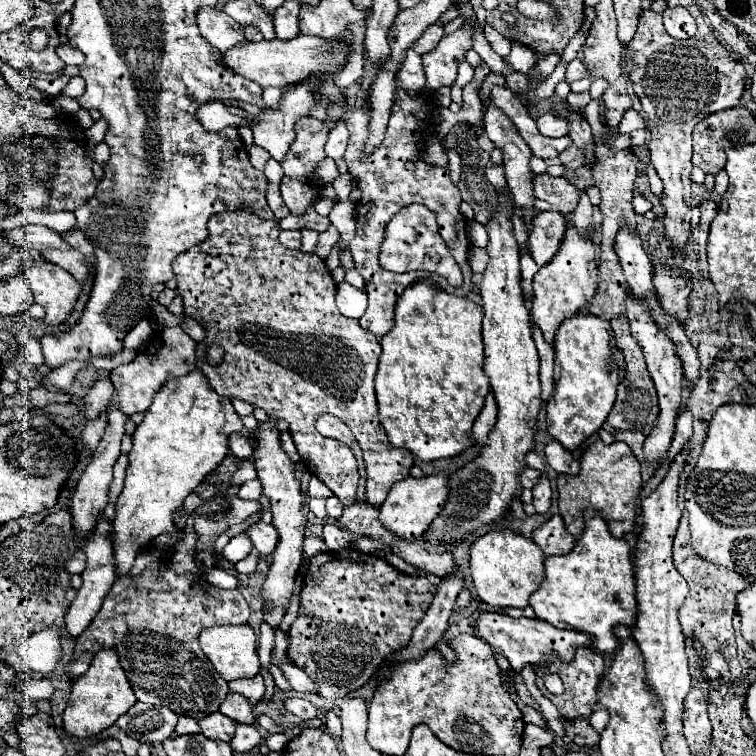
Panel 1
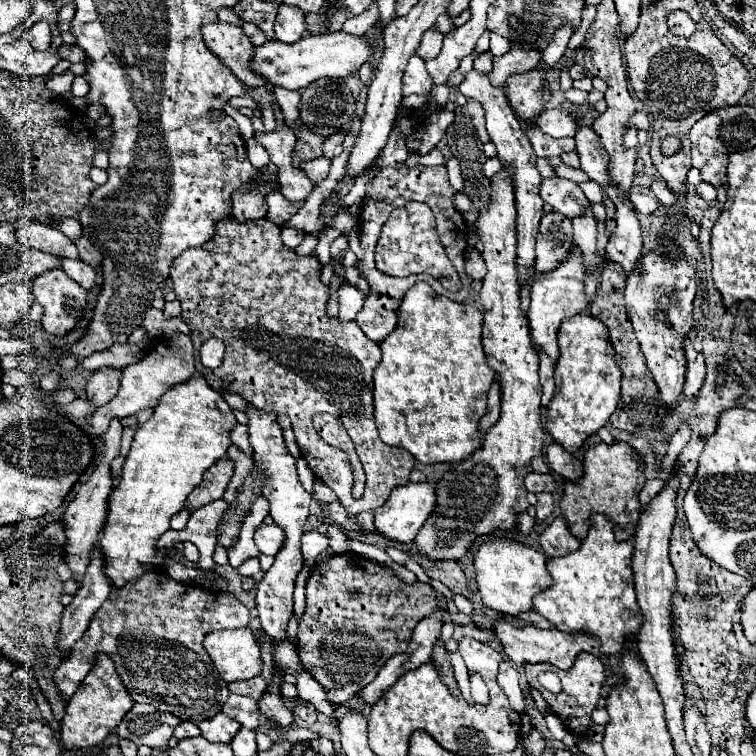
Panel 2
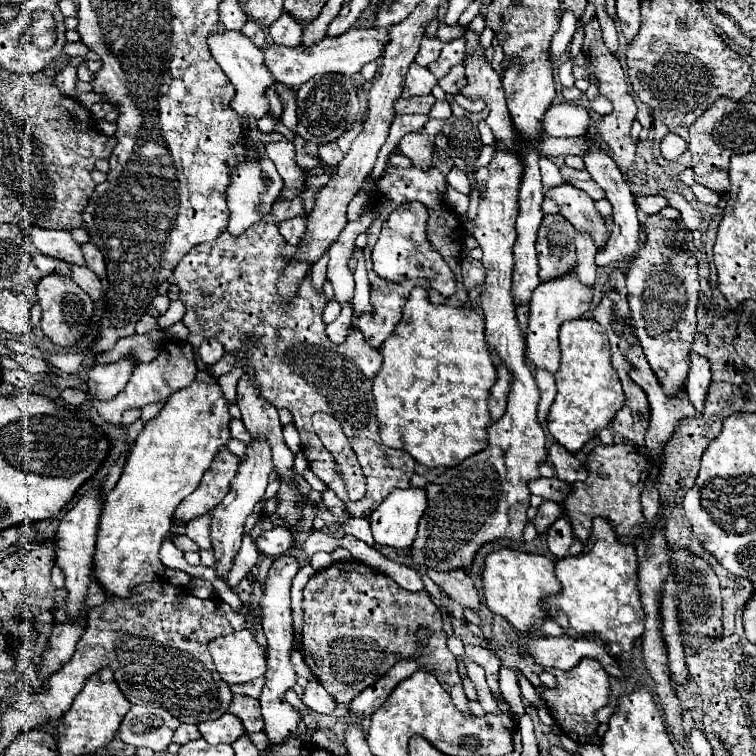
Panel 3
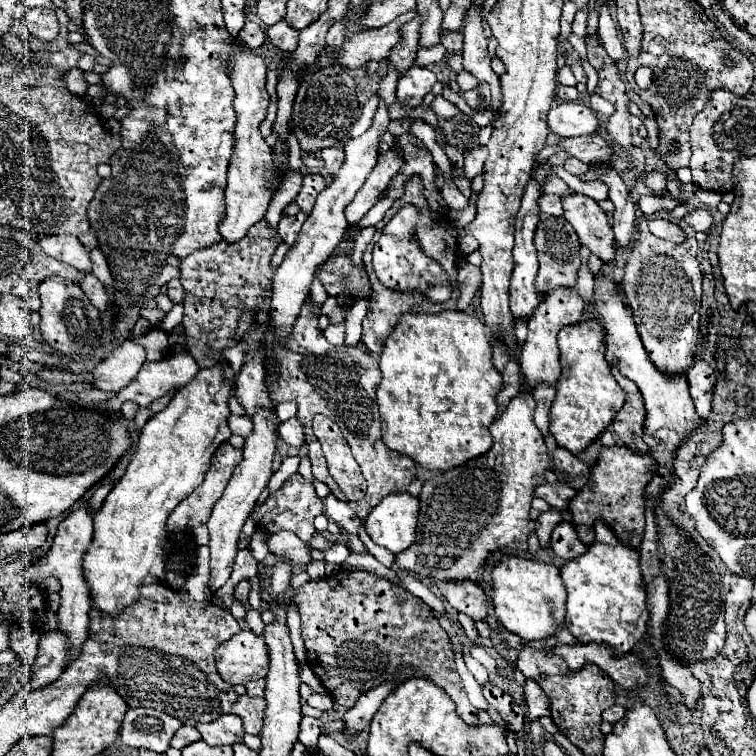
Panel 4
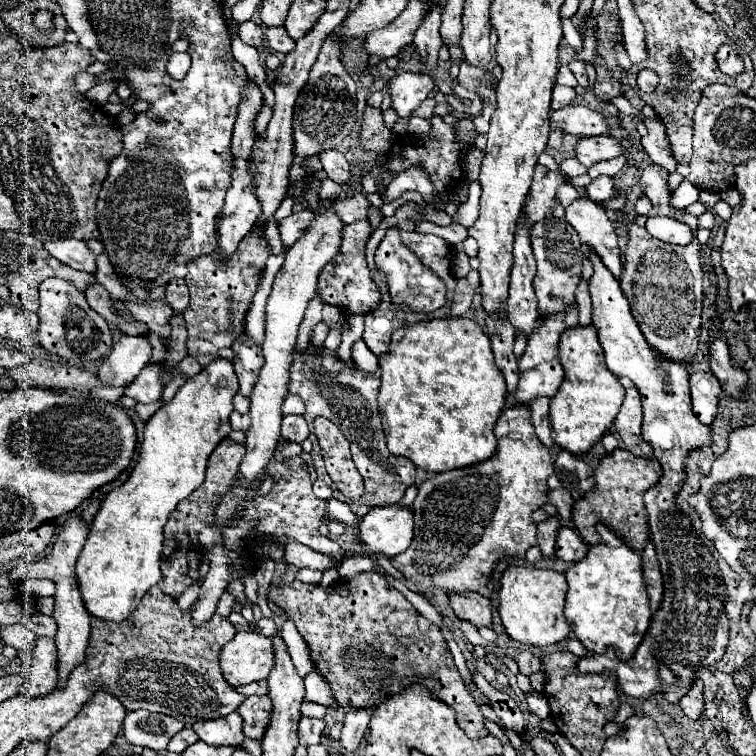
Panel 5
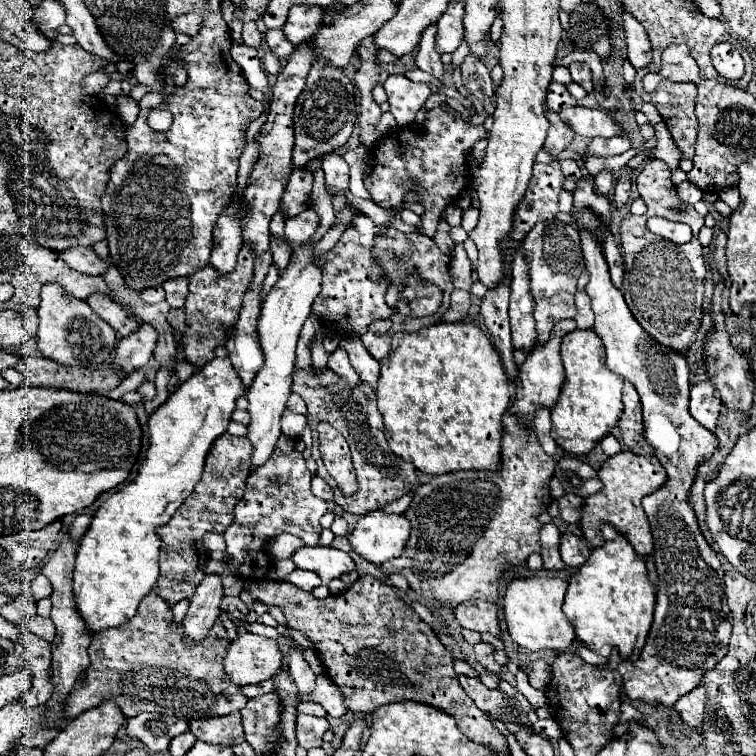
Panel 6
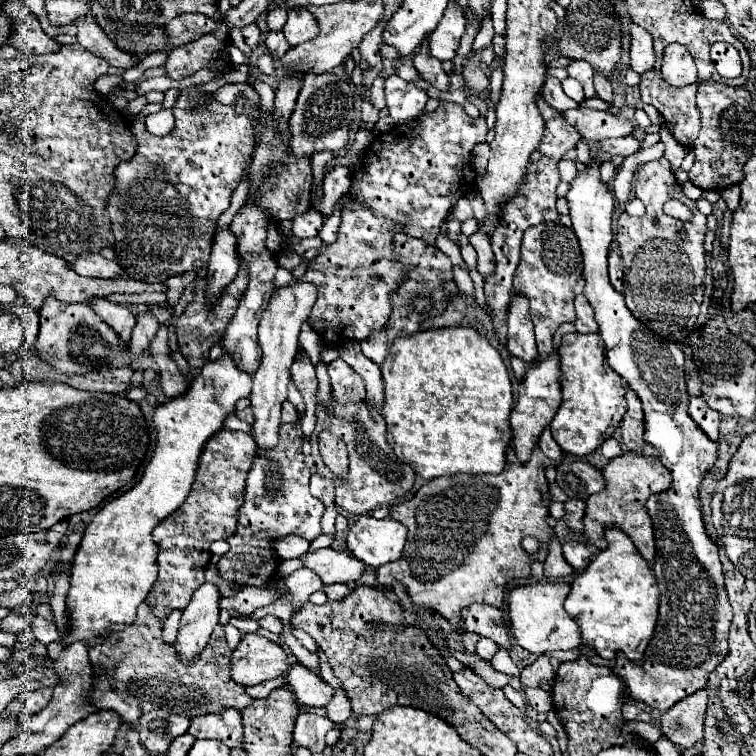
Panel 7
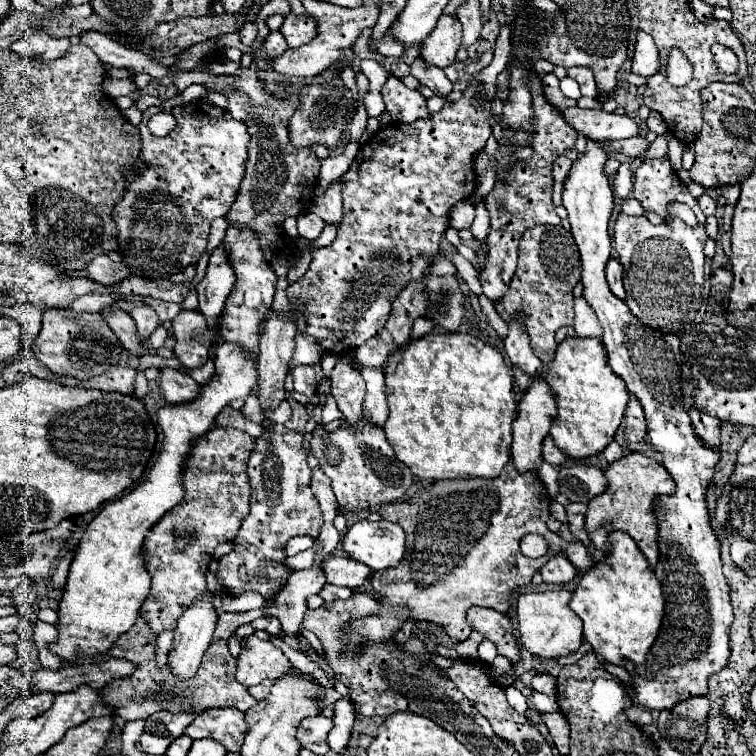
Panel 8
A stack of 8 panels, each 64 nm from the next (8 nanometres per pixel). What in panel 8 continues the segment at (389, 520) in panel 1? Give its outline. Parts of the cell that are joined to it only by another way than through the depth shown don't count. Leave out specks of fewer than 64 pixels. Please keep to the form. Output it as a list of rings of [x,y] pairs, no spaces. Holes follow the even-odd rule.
[[[360,520],[342,538],[344,552],[376,570],[398,566],[404,556],[404,532],[392,522]]]

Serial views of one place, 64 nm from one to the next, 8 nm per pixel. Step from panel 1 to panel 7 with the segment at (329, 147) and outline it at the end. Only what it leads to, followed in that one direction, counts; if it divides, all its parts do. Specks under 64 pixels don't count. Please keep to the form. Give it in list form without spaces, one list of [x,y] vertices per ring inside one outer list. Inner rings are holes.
[[[334,168],[332,172],[328,172],[328,176],[324,178],[324,196],[320,202],[314,202],[314,208],[322,214],[322,216],[332,216],[338,200],[348,192],[350,188],[350,170],[348,168]]]

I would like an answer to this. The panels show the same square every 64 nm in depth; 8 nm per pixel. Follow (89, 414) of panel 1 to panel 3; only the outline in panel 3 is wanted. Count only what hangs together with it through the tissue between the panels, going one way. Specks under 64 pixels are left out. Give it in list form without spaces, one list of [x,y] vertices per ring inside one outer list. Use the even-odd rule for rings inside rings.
[[[132,352],[118,362],[92,366],[88,378],[88,392],[98,400],[114,398],[128,384],[134,366],[136,366],[136,358]]]

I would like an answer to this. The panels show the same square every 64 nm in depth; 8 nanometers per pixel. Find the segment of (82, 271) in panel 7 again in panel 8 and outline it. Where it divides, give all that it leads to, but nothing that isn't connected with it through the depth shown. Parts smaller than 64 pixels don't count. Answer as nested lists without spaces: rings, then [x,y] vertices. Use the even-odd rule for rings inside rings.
[[[106,254],[94,258],[94,262],[90,262],[86,274],[90,280],[94,280],[102,286],[114,286],[132,276],[132,272],[126,268],[124,262],[114,262]]]

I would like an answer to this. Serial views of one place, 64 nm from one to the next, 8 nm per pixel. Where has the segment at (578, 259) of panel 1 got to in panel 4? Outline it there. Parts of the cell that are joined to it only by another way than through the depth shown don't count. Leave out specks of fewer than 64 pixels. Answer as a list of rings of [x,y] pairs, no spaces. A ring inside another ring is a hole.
[[[556,288],[554,292],[546,294],[540,300],[540,306],[536,308],[534,316],[528,322],[528,340],[520,350],[520,372],[522,372],[522,386],[528,390],[534,390],[538,384],[550,384],[552,388],[558,382],[560,376],[560,352],[558,352],[558,344],[556,344],[556,336],[560,332],[560,328],[568,326],[568,324],[576,324],[580,322],[584,310],[584,302],[578,296],[578,292],[572,288]]]

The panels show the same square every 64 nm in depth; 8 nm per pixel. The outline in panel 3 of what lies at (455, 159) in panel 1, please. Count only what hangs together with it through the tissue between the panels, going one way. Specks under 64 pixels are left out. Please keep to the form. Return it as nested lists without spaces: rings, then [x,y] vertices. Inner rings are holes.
[[[452,168],[448,172],[448,182],[462,194],[470,194],[470,182],[466,178],[466,174],[462,174],[458,168]]]

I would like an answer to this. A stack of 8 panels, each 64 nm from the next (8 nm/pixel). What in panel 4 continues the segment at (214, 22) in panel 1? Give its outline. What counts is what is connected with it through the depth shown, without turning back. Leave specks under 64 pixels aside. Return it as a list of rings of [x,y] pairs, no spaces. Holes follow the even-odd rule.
[[[240,38],[232,40],[234,46],[234,62],[230,64],[230,80],[236,90],[234,110],[236,110],[236,128],[234,128],[234,152],[230,156],[230,168],[228,168],[228,186],[226,186],[226,216],[222,218],[222,224],[218,226],[218,232],[222,240],[238,242],[242,236],[246,236],[248,228],[260,222],[268,210],[268,204],[274,196],[270,190],[270,184],[274,184],[278,178],[272,168],[272,150],[266,144],[266,140],[260,134],[260,124],[266,118],[266,110],[270,104],[270,96],[266,92],[266,64],[262,56],[258,56],[254,50],[250,50]]]

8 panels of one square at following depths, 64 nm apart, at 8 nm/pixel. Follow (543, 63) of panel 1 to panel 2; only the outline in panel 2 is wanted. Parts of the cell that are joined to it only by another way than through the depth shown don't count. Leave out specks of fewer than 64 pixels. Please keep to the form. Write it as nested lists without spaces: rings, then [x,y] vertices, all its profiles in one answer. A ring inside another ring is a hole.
[[[562,24],[562,28],[558,28],[558,32],[554,32],[554,40],[550,40],[546,50],[542,52],[542,62],[546,66],[556,64],[564,56],[568,40],[572,34],[574,34],[574,28],[570,28],[570,24]]]

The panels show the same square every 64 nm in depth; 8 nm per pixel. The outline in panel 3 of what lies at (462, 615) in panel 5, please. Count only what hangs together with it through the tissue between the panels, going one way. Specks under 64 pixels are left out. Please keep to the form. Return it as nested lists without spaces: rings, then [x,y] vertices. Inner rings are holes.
[[[426,570],[426,574],[442,588],[442,592],[452,598],[462,608],[470,608],[474,612],[480,610],[480,596],[472,582],[472,578],[464,570],[452,570],[452,572],[438,572],[438,570]]]

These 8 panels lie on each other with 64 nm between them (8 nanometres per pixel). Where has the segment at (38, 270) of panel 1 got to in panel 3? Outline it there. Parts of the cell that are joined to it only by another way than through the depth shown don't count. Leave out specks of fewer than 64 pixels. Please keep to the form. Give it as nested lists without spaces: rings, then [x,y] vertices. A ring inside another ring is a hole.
[[[52,274],[38,282],[38,298],[42,306],[42,320],[40,320],[42,332],[62,348],[76,346],[76,342],[82,336],[86,336],[84,332],[88,332],[90,318],[94,314],[94,302],[90,300],[90,296],[78,284],[74,284],[72,278]]]

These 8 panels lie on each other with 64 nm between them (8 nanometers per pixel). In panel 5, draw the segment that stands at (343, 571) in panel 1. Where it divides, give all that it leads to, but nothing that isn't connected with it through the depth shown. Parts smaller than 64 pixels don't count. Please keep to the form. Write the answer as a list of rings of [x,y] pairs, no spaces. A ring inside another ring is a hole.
[[[362,572],[354,580],[338,582],[332,588],[320,588],[302,582],[270,586],[266,598],[268,602],[280,606],[286,612],[286,616],[296,624],[300,636],[310,646],[310,656],[314,660],[316,670],[322,674],[322,678],[326,678],[332,694],[336,696],[342,708],[370,708],[412,684],[422,684],[434,698],[454,708],[458,726],[466,732],[466,736],[480,740],[488,734],[488,728],[484,726],[486,718],[478,704],[472,700],[470,692],[466,690],[464,680],[460,678],[454,666],[454,658],[446,648],[448,644],[440,628],[436,628],[424,616],[420,616],[414,610],[414,606],[404,598],[404,594],[392,588],[384,576],[376,572]]]

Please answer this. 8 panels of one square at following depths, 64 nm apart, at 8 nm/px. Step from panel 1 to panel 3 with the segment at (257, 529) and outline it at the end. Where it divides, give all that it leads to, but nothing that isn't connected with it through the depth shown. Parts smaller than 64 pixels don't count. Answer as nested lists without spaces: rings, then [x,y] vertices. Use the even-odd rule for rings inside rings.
[[[272,528],[258,538],[258,546],[266,556],[284,556],[296,546],[296,538],[288,528]]]

